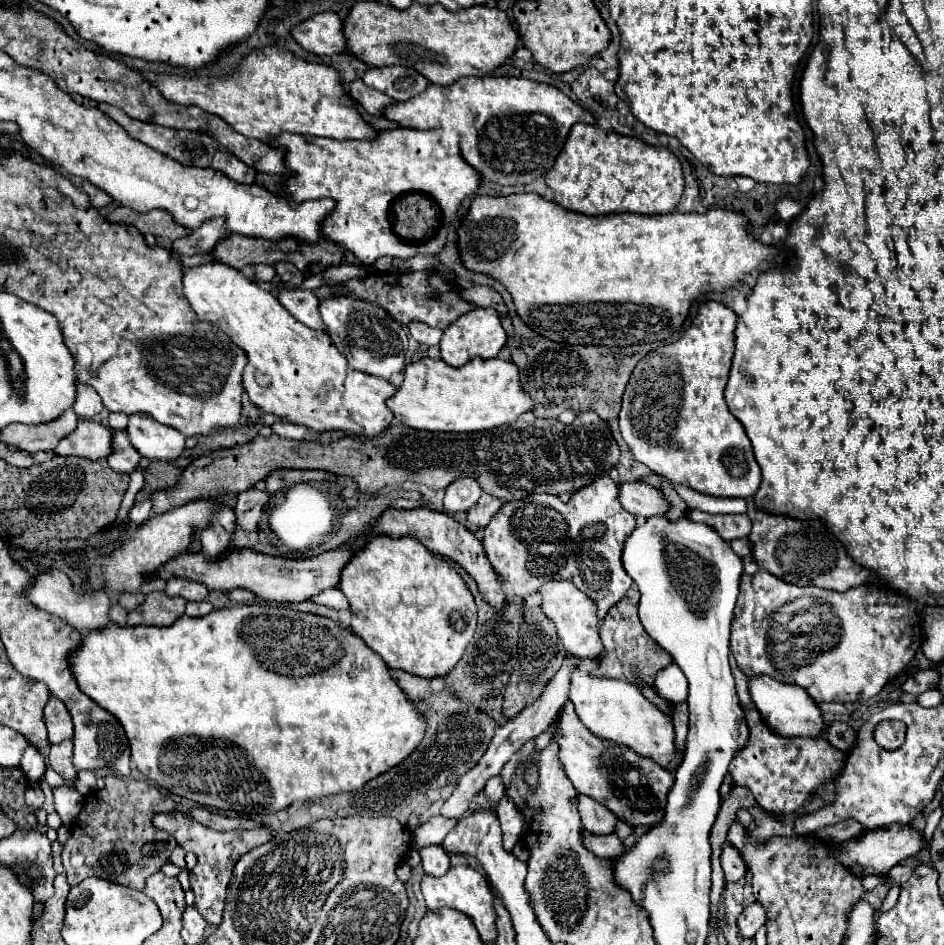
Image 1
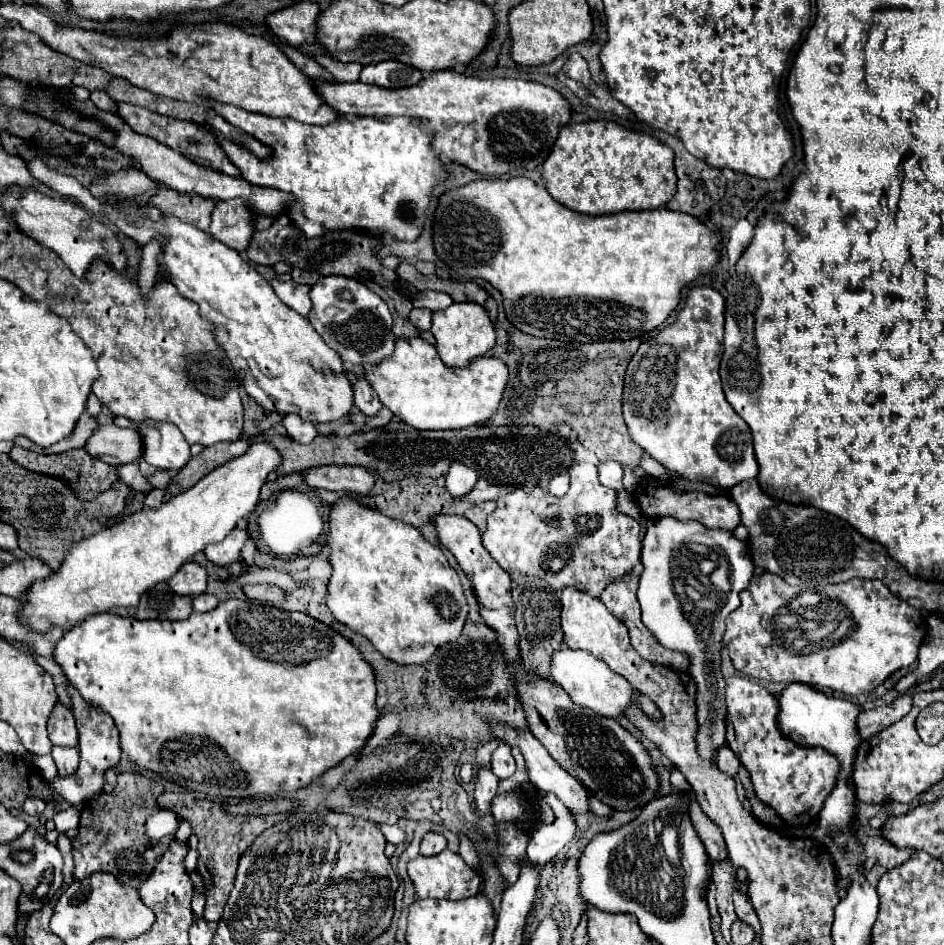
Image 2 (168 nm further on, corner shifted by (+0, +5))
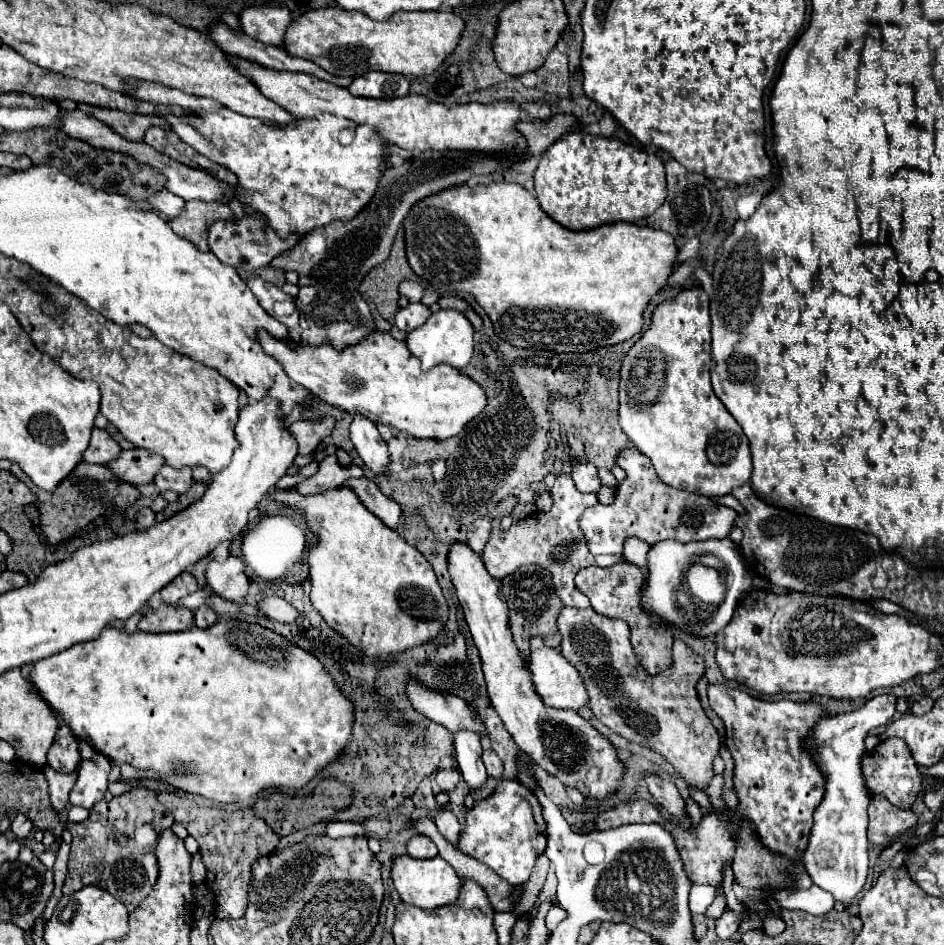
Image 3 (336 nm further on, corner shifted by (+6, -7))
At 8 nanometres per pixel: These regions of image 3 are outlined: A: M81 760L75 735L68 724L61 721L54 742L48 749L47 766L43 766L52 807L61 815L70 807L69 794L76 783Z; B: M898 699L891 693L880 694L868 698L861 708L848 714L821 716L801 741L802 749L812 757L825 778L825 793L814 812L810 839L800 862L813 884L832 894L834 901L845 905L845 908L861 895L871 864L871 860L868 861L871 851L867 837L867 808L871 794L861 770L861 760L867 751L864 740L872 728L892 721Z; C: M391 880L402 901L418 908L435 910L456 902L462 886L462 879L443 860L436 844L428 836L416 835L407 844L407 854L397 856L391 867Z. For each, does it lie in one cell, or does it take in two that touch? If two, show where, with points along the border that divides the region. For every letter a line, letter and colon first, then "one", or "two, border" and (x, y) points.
A: two, border (47, 766), (50, 765), (61, 772), (76, 771)
B: one
C: two, border (407, 852), (412, 857), (418, 859), (438, 855)

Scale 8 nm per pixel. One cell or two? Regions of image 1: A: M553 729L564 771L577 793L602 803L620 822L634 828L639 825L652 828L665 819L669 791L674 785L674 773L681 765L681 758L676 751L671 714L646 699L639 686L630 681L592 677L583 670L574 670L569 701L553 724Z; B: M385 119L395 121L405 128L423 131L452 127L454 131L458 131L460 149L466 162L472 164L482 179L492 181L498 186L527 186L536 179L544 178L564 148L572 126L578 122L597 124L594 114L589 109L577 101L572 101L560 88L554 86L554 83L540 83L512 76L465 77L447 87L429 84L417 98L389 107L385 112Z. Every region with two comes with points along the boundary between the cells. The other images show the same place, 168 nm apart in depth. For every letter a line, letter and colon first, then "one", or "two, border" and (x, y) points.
A: two, border (569, 699), (579, 720), (594, 735), (623, 745), (640, 757), (651, 758), (673, 773)
B: one

